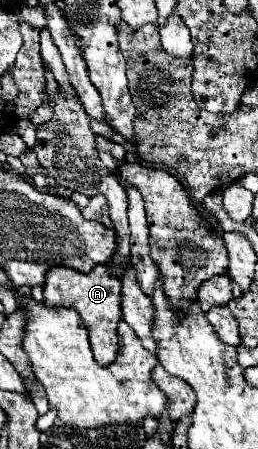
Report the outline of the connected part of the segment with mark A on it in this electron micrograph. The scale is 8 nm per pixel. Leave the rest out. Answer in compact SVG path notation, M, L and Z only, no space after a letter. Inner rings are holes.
M98 265L96 269L92 269L92 273L76 273L74 269L68 269L68 267L52 267L46 273L44 303L50 307L76 309L82 321L86 321L94 359L100 365L110 365L116 359L116 351L118 351L116 327L122 321L120 281L104 265Z

